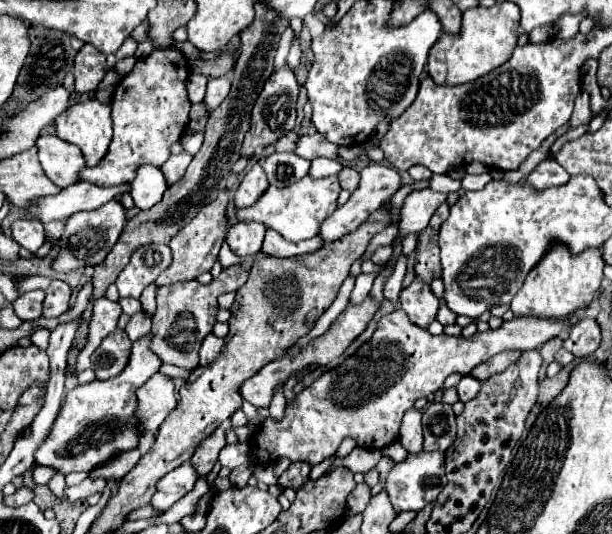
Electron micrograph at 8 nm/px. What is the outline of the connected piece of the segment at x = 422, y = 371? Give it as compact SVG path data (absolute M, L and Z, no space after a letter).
M395 309L393 313L379 319L373 337L367 343L363 343L351 357L347 357L339 367L325 371L309 387L305 387L299 395L295 395L295 399L287 403L285 417L281 421L275 421L273 417L265 419L265 423L259 427L259 431L253 435L251 441L253 459L259 459L259 449L263 447L263 465L271 465L281 457L317 465L323 459L333 457L345 437L355 439L359 447L383 449L399 439L399 427L405 411L409 411L417 399L435 393L451 373L469 375L473 367L477 367L479 363L491 359L501 351L535 349L553 337L569 333L571 325L575 323L577 315L575 319L567 319L567 323L551 323L551 319L513 317L495 331L489 329L485 333L475 333L473 337L451 337L451 335L431 335L427 329L411 323L401 309Z

